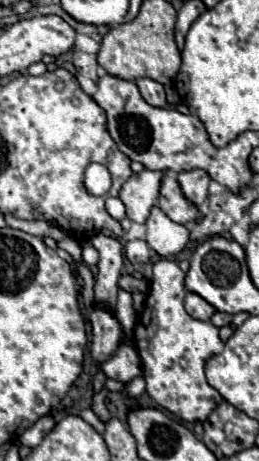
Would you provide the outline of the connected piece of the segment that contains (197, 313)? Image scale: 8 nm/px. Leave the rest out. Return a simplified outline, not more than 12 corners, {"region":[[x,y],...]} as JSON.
{"region":[[186,293],[184,309],[200,321],[216,311],[196,293]]}

